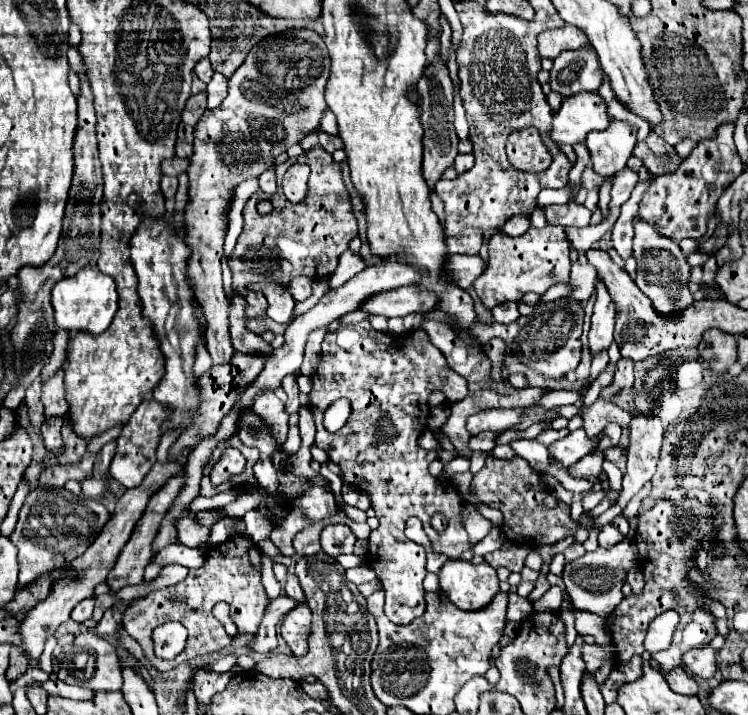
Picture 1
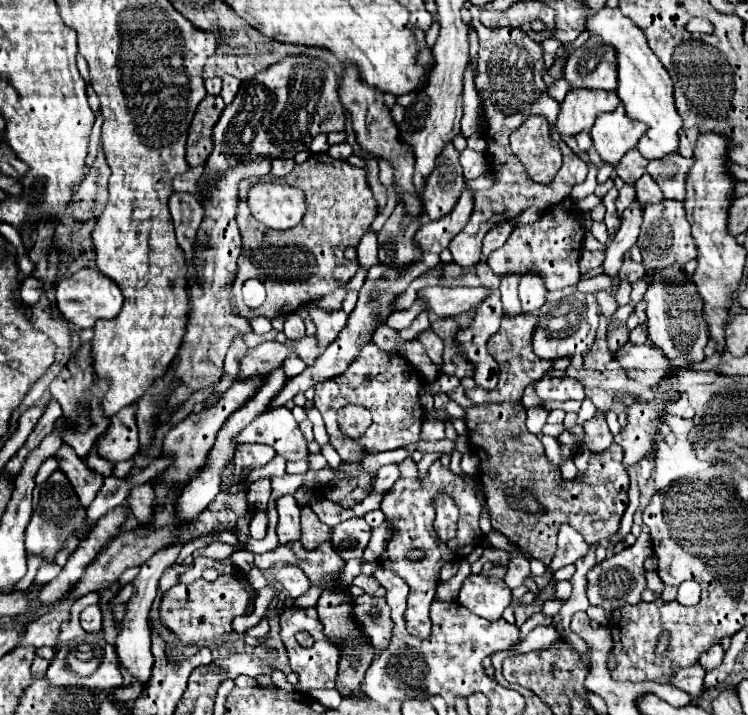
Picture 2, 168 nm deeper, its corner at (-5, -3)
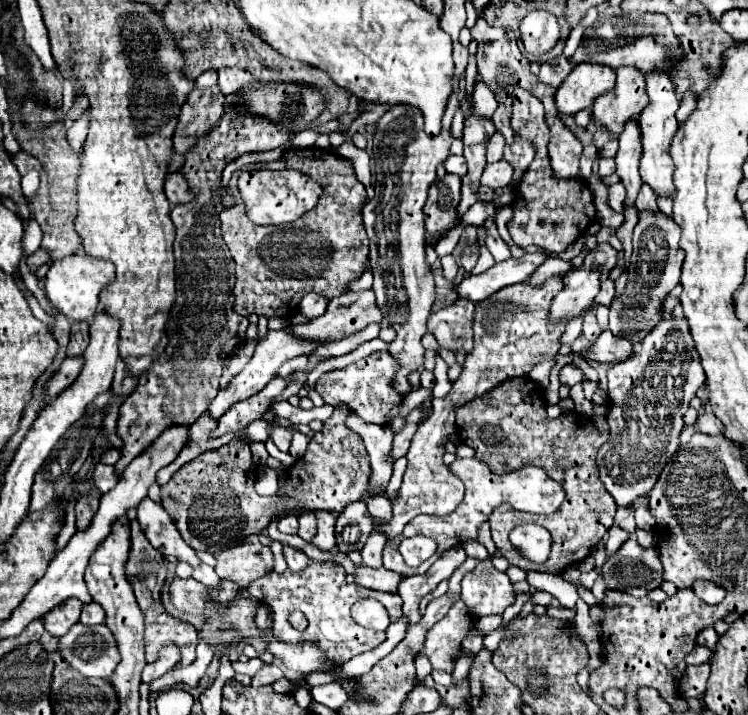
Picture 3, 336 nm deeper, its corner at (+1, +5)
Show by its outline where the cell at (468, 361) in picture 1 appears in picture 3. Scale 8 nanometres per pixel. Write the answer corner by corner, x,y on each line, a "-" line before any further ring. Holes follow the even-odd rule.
566,365
562,371
560,371
560,383
564,383
564,385
576,385
576,383
582,383
586,377
584,377
584,373
582,373
582,369
580,367
576,367
576,365

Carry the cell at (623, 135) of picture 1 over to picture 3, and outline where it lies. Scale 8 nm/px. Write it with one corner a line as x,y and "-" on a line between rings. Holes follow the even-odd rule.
620,67
616,73
616,87
608,91
608,95
600,95
592,105
594,121
612,135
618,135
626,121
640,115
648,105
644,75
636,67

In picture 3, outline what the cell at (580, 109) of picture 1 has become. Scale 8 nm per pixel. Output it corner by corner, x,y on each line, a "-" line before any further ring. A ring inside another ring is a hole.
580,63
564,79
556,91
556,107
560,113
574,115
580,109
592,107
594,99
610,91
616,83
616,71
604,65

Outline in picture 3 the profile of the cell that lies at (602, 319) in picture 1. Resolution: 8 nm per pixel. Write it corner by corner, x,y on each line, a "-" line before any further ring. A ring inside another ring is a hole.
632,119
628,127
624,127
618,141
620,141
620,149
616,155
616,173
622,177
622,183
628,191
626,203
634,203
642,187
642,179
638,173
642,147
640,147
640,129
636,127
636,119

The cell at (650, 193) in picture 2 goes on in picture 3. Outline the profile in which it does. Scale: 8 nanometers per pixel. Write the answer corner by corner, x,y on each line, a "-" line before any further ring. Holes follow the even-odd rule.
642,185
640,193
638,193
638,199
636,199
636,209
638,209
638,213
642,213
642,211
652,211
652,213
660,211
658,205
656,205
656,195
648,185

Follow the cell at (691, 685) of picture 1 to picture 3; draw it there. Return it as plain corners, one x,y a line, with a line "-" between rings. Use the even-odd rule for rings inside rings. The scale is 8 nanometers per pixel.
698,645
698,647
694,647
694,649
686,655
686,663
688,663
688,665
700,665
700,663
710,661
710,657
712,657
712,649

